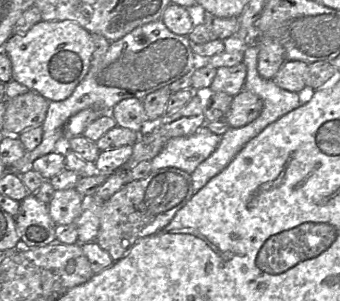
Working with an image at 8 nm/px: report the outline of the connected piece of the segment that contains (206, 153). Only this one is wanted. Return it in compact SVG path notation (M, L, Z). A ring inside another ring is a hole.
M205 125L191 135L169 138L159 154L151 160L152 170L175 167L191 174L214 152L221 140L222 135L211 132Z

